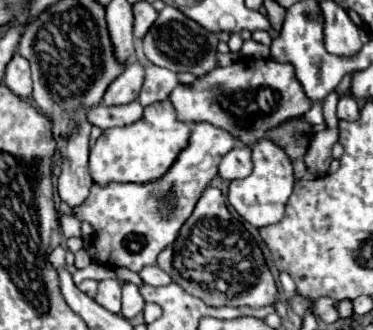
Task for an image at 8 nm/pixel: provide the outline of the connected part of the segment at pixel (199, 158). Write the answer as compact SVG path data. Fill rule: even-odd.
M198 122L192 126L188 146L178 154L176 162L162 178L146 184L94 184L90 196L80 206L72 208L72 214L80 222L88 222L96 230L96 262L102 266L118 266L132 272L140 272L144 266L154 266L160 250L164 250L178 238L180 226L184 226L184 222L190 218L202 190L218 174L220 158L234 146L236 140L228 132L208 122ZM130 236L134 236L134 242L130 240ZM134 244L140 246L138 252L132 250Z

